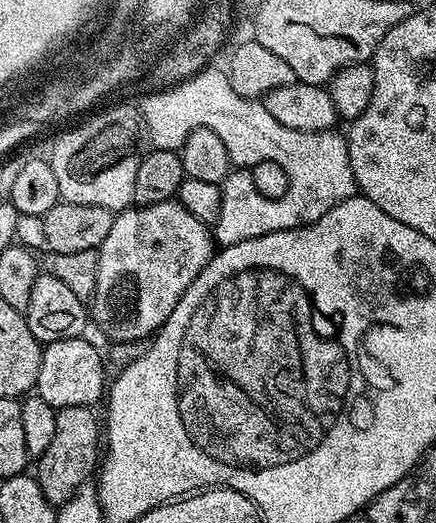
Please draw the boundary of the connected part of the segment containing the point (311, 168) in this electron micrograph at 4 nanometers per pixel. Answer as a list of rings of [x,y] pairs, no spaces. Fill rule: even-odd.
[[[205,69],[199,71],[193,79],[179,83],[176,87],[165,87],[153,90],[150,95],[138,103],[140,115],[148,130],[148,142],[157,151],[179,152],[180,146],[186,141],[191,131],[196,129],[214,129],[218,137],[226,145],[226,153],[230,153],[233,164],[251,165],[258,161],[278,161],[282,169],[286,169],[288,178],[288,192],[281,199],[267,199],[262,197],[254,189],[251,181],[244,181],[240,191],[232,181],[225,182],[222,190],[222,213],[218,213],[218,221],[214,225],[214,239],[220,247],[238,245],[238,241],[250,241],[254,237],[262,237],[266,233],[275,231],[292,231],[296,227],[305,227],[307,223],[318,221],[334,205],[346,201],[351,195],[357,194],[358,188],[354,181],[354,173],[350,169],[350,157],[348,156],[348,141],[339,130],[330,131],[299,131],[298,129],[286,129],[282,121],[274,121],[263,102],[254,99],[243,99],[230,85],[227,74],[223,70],[212,71]]]

